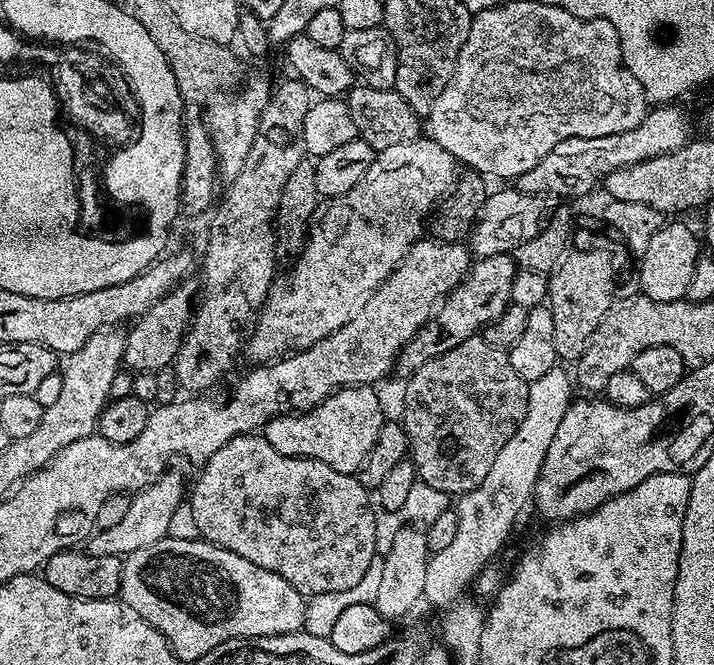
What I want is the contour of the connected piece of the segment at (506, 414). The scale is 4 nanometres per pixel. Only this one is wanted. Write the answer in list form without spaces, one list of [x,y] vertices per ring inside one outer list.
[[[477,334],[466,338],[466,342],[458,342],[454,350],[446,350],[446,354],[426,361],[413,376],[407,377],[406,384],[402,423],[410,438],[410,459],[416,467],[417,477],[452,498],[474,490],[474,486],[486,478],[490,466],[494,466],[498,450],[510,442],[510,434],[514,434],[526,418],[529,381],[523,380],[518,370],[510,366],[505,349],[490,346],[483,335]]]

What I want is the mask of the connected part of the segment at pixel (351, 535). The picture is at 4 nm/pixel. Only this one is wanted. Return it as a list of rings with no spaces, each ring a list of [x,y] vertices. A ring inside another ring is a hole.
[[[249,434],[246,436],[235,436],[230,438],[210,459],[203,461],[200,477],[196,480],[196,485],[190,488],[190,503],[194,510],[194,522],[198,522],[200,536],[207,540],[209,544],[216,544],[220,548],[230,550],[238,554],[238,558],[246,558],[246,562],[254,562],[254,566],[262,566],[262,570],[277,572],[294,590],[298,590],[305,598],[311,598],[318,594],[330,594],[338,590],[348,590],[350,586],[356,586],[362,582],[362,574],[370,570],[370,562],[377,559],[376,552],[376,512],[374,500],[370,497],[369,489],[362,486],[362,482],[351,472],[339,472],[334,470],[334,466],[326,466],[326,462],[313,460],[310,456],[287,456],[278,454],[274,446],[265,440],[263,435]]]

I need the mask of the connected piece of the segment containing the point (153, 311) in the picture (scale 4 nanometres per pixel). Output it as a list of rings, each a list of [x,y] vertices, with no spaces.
[[[177,286],[171,292],[167,292],[150,310],[136,317],[127,329],[124,338],[124,361],[125,369],[132,368],[133,373],[137,372],[159,372],[161,368],[167,368],[176,359],[184,336],[188,332],[188,326],[192,323],[194,311],[194,292],[185,286]]]

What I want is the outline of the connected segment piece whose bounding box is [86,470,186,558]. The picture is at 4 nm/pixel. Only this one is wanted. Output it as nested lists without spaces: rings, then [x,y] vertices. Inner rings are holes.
[[[166,470],[148,487],[140,489],[130,499],[130,510],[122,518],[122,522],[109,528],[93,531],[86,540],[86,550],[99,556],[129,556],[134,550],[142,550],[142,546],[154,546],[154,542],[164,539],[170,530],[170,518],[174,510],[186,500],[186,484],[180,472]]]

